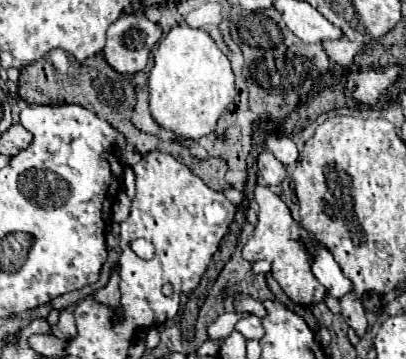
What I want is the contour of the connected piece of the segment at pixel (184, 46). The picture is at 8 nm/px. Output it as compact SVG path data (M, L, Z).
M177 24L153 48L153 62L147 86L151 94L151 116L155 122L177 136L193 140L215 132L219 116L235 96L231 64L217 48L215 40L205 30Z

